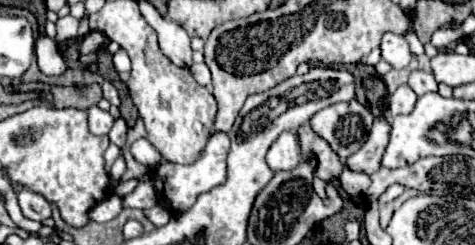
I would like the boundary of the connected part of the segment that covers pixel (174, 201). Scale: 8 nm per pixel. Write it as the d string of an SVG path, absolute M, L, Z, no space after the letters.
M216 132L210 136L202 156L198 162L194 164L188 164L188 166L182 166L182 164L170 164L170 162L164 162L164 166L156 166L154 170L148 170L142 178L132 178L132 180L126 180L126 182L118 182L116 186L116 194L122 198L122 196L128 196L134 192L134 188L138 186L138 182L146 182L150 180L156 194L162 196L164 194L164 200L170 208L172 214L182 214L186 212L198 198L198 194L202 192L208 192L210 188L222 184L226 180L226 154L228 154L228 148L230 148L230 140L228 140L228 134L224 132Z

